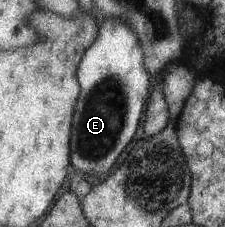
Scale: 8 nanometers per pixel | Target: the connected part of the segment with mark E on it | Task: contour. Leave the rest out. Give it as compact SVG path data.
M105 17L98 34L82 56L77 74L81 88L71 131L73 169L91 174L109 173L111 164L139 126L141 110L149 92L147 68L136 32L117 17Z

